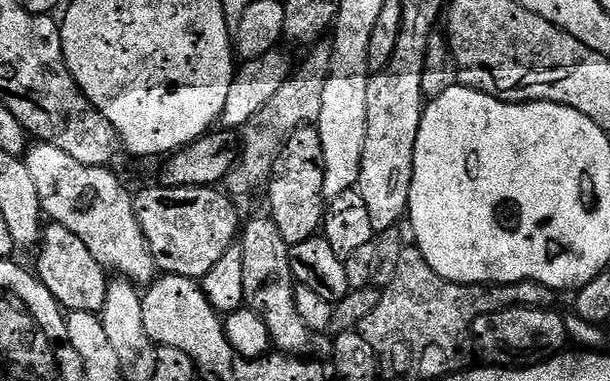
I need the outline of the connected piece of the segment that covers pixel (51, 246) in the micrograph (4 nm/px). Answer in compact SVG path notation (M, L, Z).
M57 222L45 225L40 235L38 253L40 255L36 258L34 273L40 279L40 283L51 292L61 308L68 312L90 312L91 314L99 314L103 310L109 284L106 271L103 266L98 264L98 260L94 260L94 256L90 256L86 244L82 244L82 240L78 240L78 236L74 236L74 232L70 232L70 228L62 228L62 224Z

